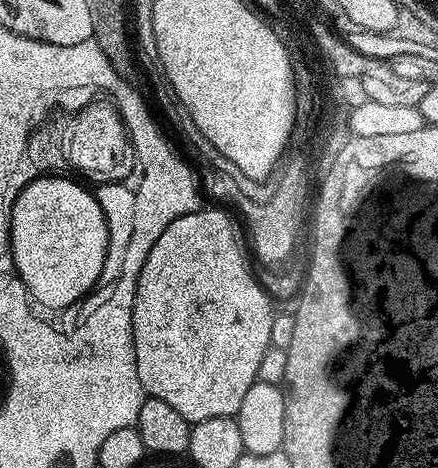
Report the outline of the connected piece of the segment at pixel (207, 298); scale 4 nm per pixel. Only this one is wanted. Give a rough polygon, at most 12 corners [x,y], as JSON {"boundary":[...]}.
{"boundary":[[222,209],[148,251],[146,397],[234,417],[276,309]]}

